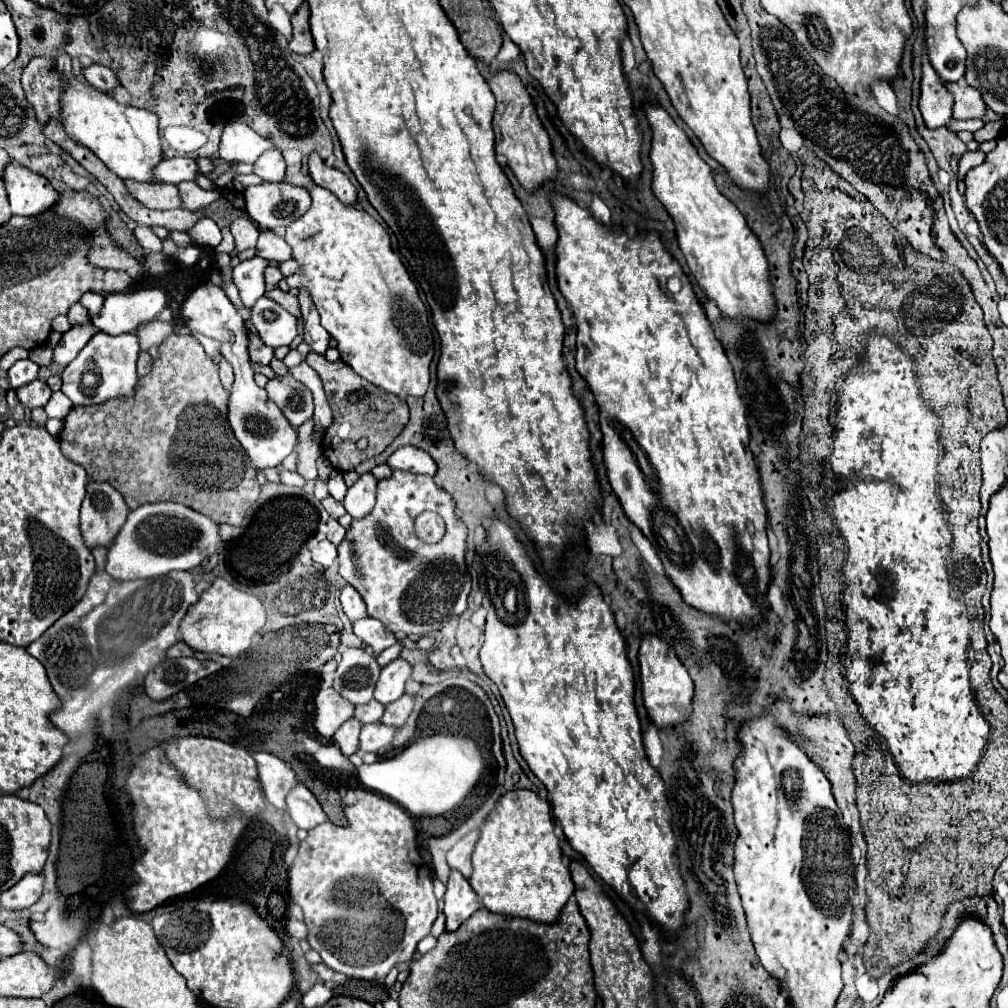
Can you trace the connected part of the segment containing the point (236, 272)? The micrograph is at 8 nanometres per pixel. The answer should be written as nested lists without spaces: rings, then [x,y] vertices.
[[[255,255],[251,259],[241,261],[235,269],[233,269],[233,283],[239,289],[241,301],[247,309],[251,309],[255,305],[255,301],[265,293],[265,281],[263,281],[263,271],[269,265],[269,261],[265,261],[263,257]]]

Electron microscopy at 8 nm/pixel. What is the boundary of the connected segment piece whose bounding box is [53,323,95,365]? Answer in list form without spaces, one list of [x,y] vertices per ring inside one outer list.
[[[93,323],[87,325],[75,325],[67,333],[63,333],[61,341],[53,349],[53,361],[61,365],[69,365],[69,361],[75,359],[75,355],[87,345],[87,341],[95,335]]]

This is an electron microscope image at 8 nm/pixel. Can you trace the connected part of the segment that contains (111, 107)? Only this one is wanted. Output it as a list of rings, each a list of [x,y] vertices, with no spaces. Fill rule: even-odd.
[[[57,51],[57,69],[67,81],[67,89],[63,93],[63,117],[61,123],[69,137],[77,143],[89,147],[109,171],[113,171],[121,179],[135,179],[141,183],[153,183],[153,167],[163,159],[161,139],[157,133],[159,117],[149,109],[129,107],[117,103],[113,97],[93,89],[87,83],[77,81],[71,71],[71,57],[65,51]]]

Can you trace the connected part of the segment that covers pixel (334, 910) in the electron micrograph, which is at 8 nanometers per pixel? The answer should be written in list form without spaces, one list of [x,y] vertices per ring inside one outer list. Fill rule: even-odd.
[[[365,791],[363,797],[361,797],[355,805],[351,805],[351,807],[345,809],[345,815],[347,815],[347,819],[349,819],[349,825],[347,825],[347,827],[333,825],[331,821],[313,827],[313,829],[309,831],[307,839],[301,841],[300,845],[297,846],[298,853],[295,855],[294,861],[291,861],[291,865],[289,866],[285,865],[289,891],[285,930],[287,932],[287,921],[289,921],[289,919],[291,919],[291,921],[293,921],[293,919],[303,921],[305,925],[307,923],[307,927],[309,927],[309,937],[305,937],[305,939],[307,939],[307,941],[309,939],[311,947],[323,957],[323,961],[325,961],[331,969],[335,969],[335,971],[339,971],[339,973],[345,973],[345,975],[351,977],[351,979],[363,979],[363,981],[383,983],[385,977],[387,977],[387,973],[389,973],[395,965],[405,963],[405,961],[411,961],[411,957],[413,957],[413,953],[415,953],[415,949],[417,949],[417,943],[419,943],[423,937],[427,937],[427,935],[431,933],[431,925],[433,925],[433,921],[437,919],[437,913],[439,913],[439,911],[437,911],[437,899],[435,899],[435,895],[433,895],[433,883],[431,883],[431,875],[429,875],[427,867],[417,867],[417,865],[413,863],[413,859],[411,859],[411,857],[417,857],[415,827],[413,827],[411,817],[407,815],[407,811],[405,811],[401,805],[391,803],[389,799],[385,799],[385,797],[377,795],[377,793]]]

